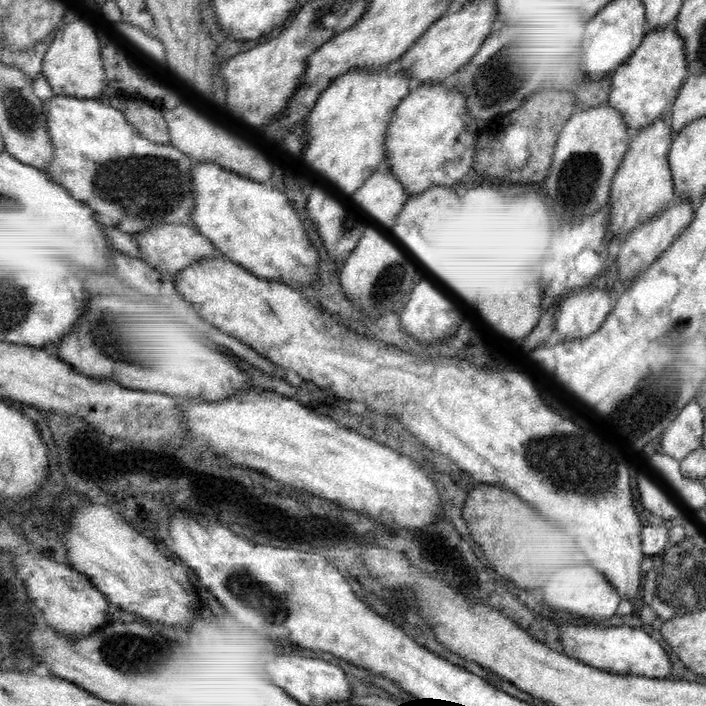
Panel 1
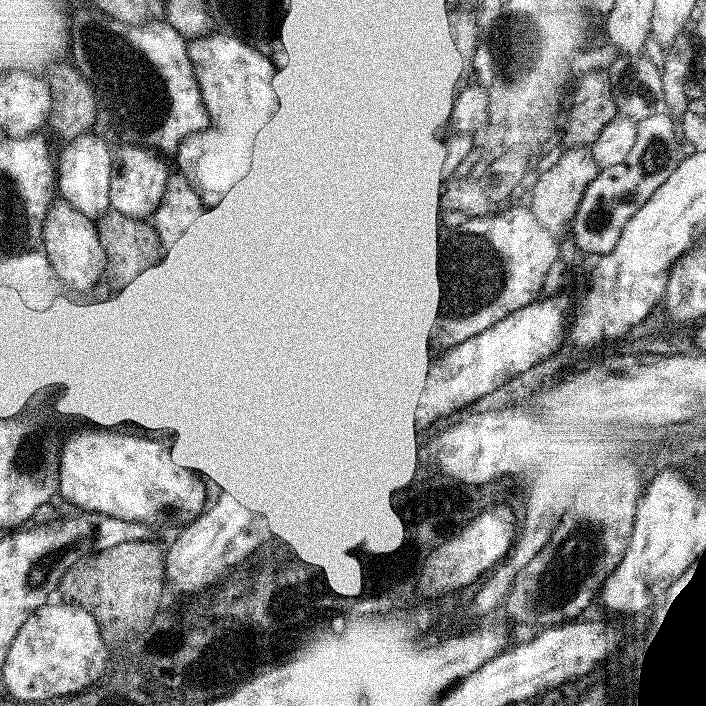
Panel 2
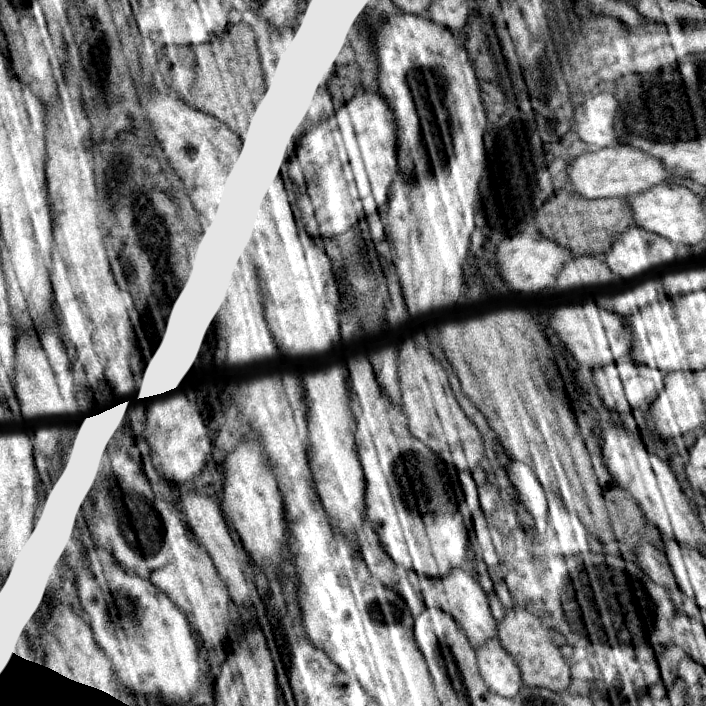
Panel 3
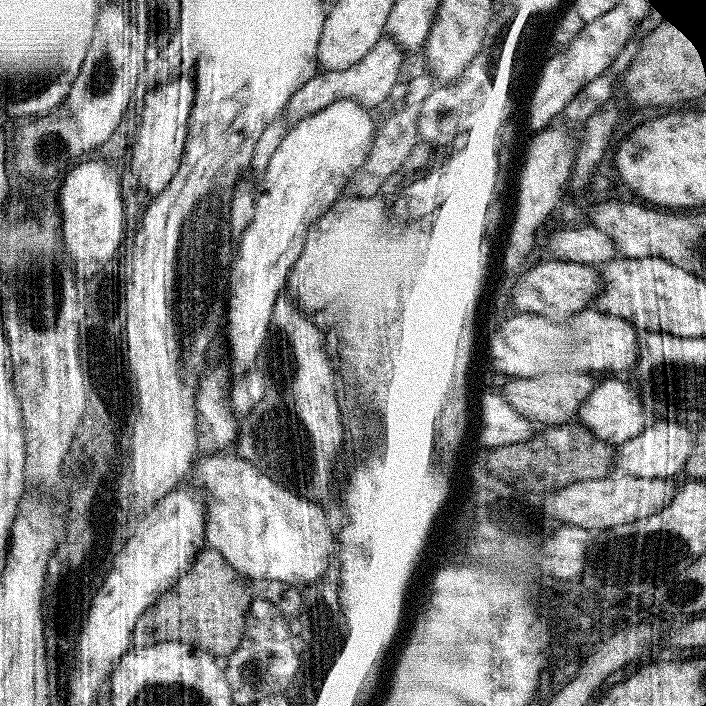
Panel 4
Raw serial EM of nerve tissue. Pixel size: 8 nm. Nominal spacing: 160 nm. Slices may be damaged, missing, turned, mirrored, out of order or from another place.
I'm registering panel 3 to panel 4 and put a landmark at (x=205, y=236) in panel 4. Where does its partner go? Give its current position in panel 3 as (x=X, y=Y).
(x=299, y=415)

